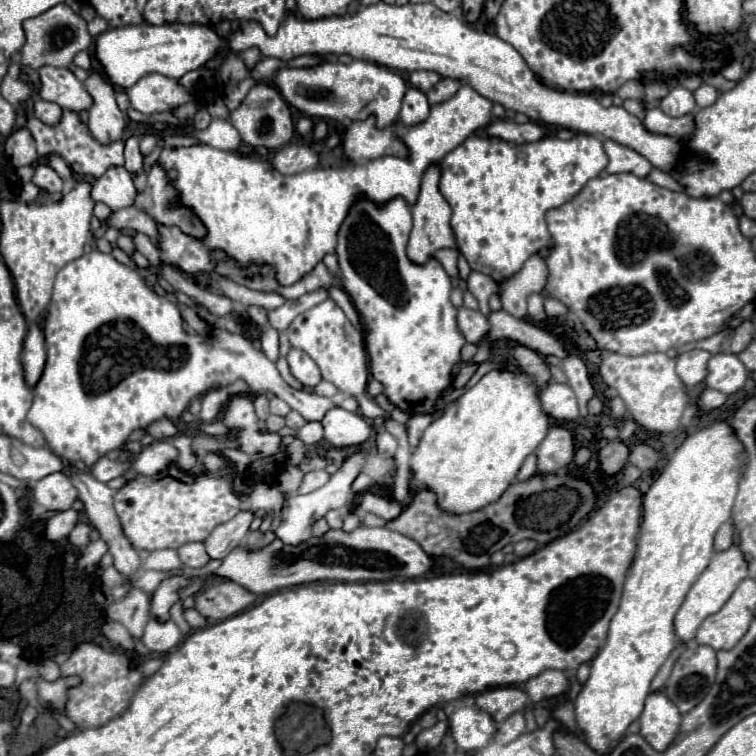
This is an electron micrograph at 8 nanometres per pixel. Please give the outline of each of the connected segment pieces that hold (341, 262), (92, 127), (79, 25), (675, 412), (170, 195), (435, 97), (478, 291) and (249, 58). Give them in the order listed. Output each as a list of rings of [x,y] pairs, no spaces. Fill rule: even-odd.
[[[358,197],[342,221],[338,231],[338,271],[342,275],[342,287],[352,299],[362,323],[364,345],[368,353],[370,375],[382,383],[382,395],[388,397],[400,411],[408,415],[434,413],[436,401],[452,385],[452,367],[462,363],[460,351],[466,343],[458,325],[458,309],[450,301],[452,281],[444,267],[430,257],[424,265],[416,265],[406,255],[406,243],[412,229],[410,205],[402,197],[394,197],[384,205],[378,205],[366,197]]]
[[[96,73],[84,81],[88,93],[92,95],[94,103],[90,107],[90,119],[88,119],[88,131],[100,145],[110,145],[114,141],[120,141],[124,135],[124,113],[118,109],[114,99],[114,89],[108,85],[108,81]]]
[[[66,3],[54,5],[54,9],[48,9],[46,13],[38,15],[38,17],[26,19],[24,33],[26,33],[26,43],[20,49],[20,53],[22,53],[20,69],[22,69],[22,73],[28,75],[34,89],[40,87],[40,75],[38,75],[40,67],[44,67],[44,65],[68,67],[78,51],[84,51],[92,45],[92,37],[86,29],[86,21],[78,13],[74,13]]]
[[[602,351],[602,363],[598,367],[598,373],[602,381],[616,389],[626,403],[628,413],[632,419],[642,425],[648,431],[658,433],[670,433],[680,427],[682,411],[688,405],[688,395],[684,389],[684,383],[676,375],[676,359],[668,357],[666,353],[648,353],[640,357],[624,357],[618,353]]]
[[[156,161],[150,167],[148,173],[148,185],[146,189],[136,197],[134,205],[148,213],[156,223],[162,225],[174,225],[182,229],[182,233],[204,241],[206,239],[206,227],[198,217],[194,217],[194,211],[178,201],[178,189],[174,189],[174,183],[170,181],[170,175],[166,169],[162,169],[162,163]]]
[[[442,77],[438,81],[438,85],[434,85],[426,95],[428,95],[428,101],[430,105],[436,105],[436,103],[442,103],[446,99],[450,99],[458,89],[462,87],[460,81],[454,81],[454,79],[448,79],[448,77]]]
[[[472,271],[470,277],[466,279],[466,287],[470,289],[470,293],[478,299],[480,303],[480,311],[484,315],[490,313],[490,307],[488,307],[488,299],[492,293],[498,293],[498,283],[492,279],[492,277],[486,277],[484,273],[478,273],[478,271]]]
[[[246,49],[246,51],[242,51],[242,53],[240,53],[240,57],[244,59],[246,69],[248,69],[248,71],[252,71],[252,69],[256,67],[256,63],[262,59],[262,53],[258,53],[258,49]]]

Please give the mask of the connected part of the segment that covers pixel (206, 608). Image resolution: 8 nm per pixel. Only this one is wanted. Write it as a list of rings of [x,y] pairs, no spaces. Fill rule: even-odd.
[[[220,581],[210,587],[206,587],[204,593],[196,599],[196,609],[214,621],[228,619],[232,615],[242,613],[256,601],[256,595],[248,589],[242,589],[242,585],[234,581]]]

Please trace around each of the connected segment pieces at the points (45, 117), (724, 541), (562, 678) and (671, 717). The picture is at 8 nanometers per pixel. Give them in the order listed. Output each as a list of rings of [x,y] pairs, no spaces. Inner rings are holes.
[[[42,99],[34,103],[34,113],[46,125],[56,125],[62,119],[62,107],[50,101],[42,101]]]
[[[726,521],[718,533],[716,533],[716,541],[714,541],[714,551],[720,553],[720,551],[726,551],[730,545],[734,545],[734,527],[730,521]]]
[[[548,669],[548,671],[540,673],[538,677],[526,681],[524,683],[524,691],[528,693],[528,697],[534,703],[538,703],[542,699],[562,695],[568,689],[568,685],[570,685],[570,681],[568,681],[568,677],[566,677],[564,671],[552,671],[552,669]]]
[[[662,691],[650,693],[640,715],[640,735],[656,751],[666,751],[678,733],[680,721],[678,707]]]

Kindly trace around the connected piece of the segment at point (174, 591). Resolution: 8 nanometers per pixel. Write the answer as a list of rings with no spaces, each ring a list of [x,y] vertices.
[[[182,575],[168,577],[166,581],[162,581],[160,587],[154,591],[150,615],[160,621],[170,619],[168,609],[178,601],[178,593],[180,593],[180,589],[184,589],[184,585],[188,585],[188,577],[182,577]]]

